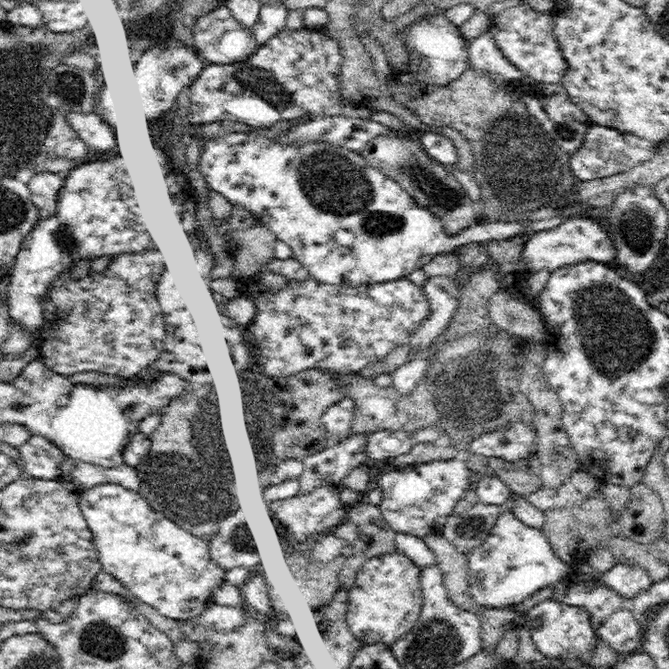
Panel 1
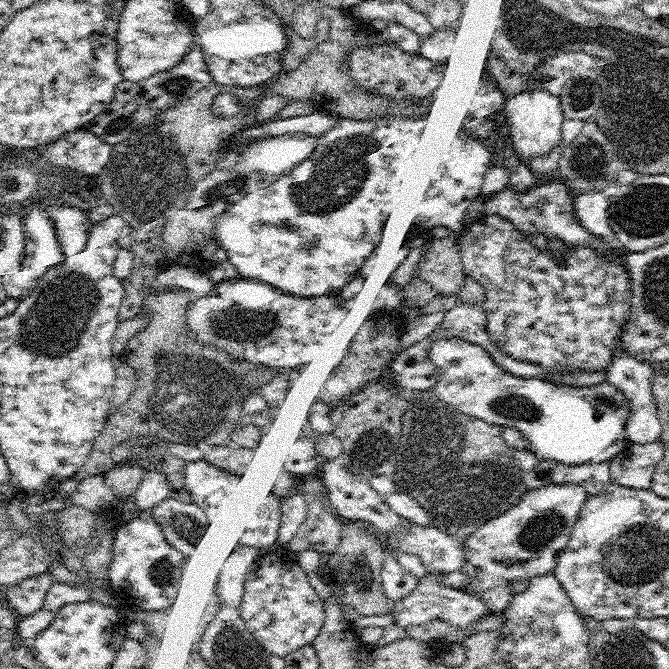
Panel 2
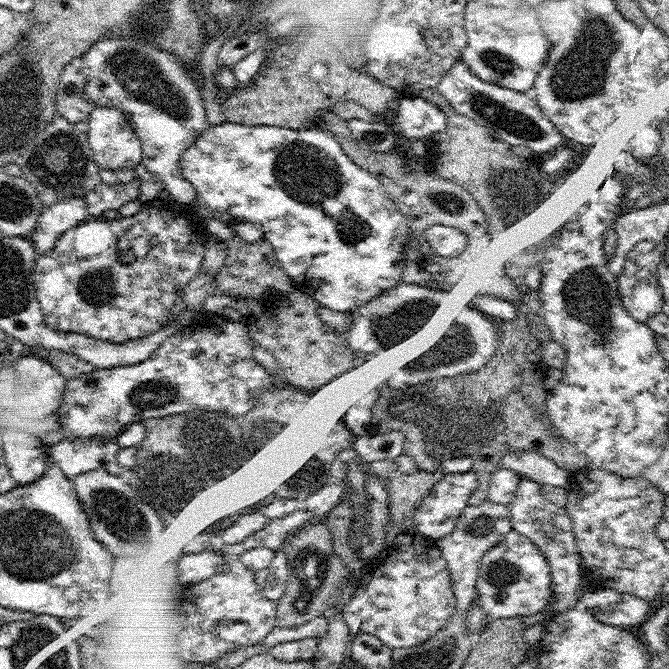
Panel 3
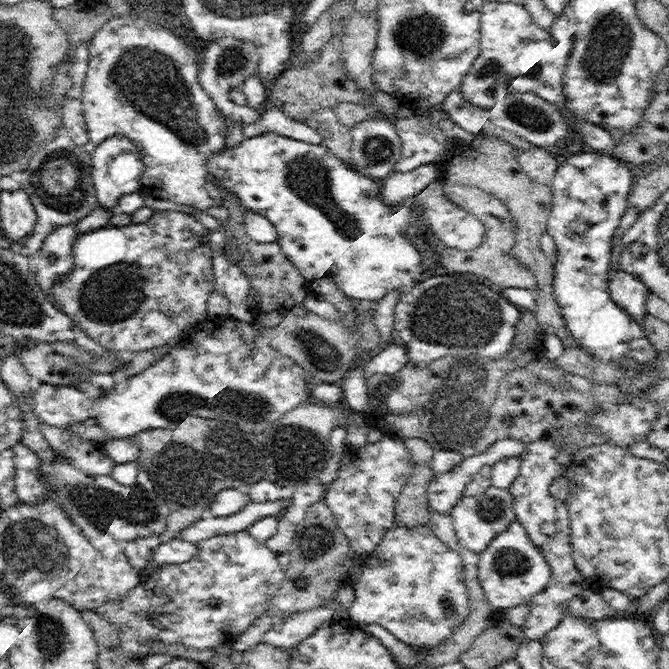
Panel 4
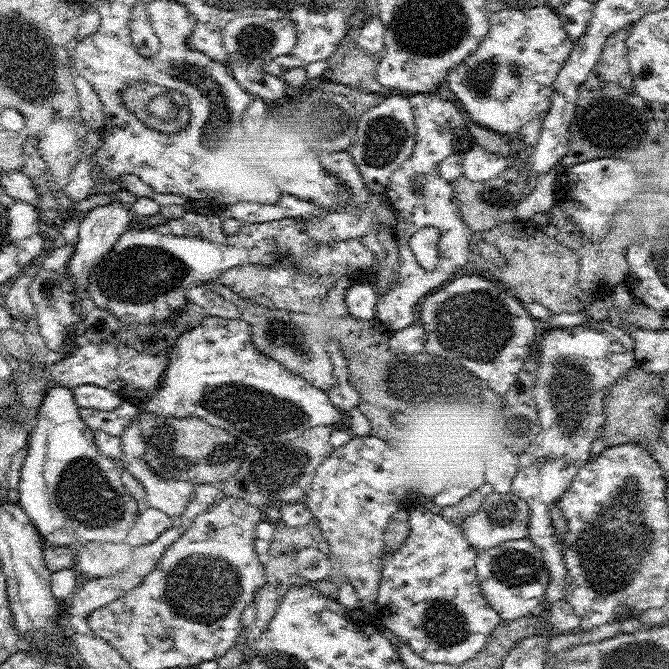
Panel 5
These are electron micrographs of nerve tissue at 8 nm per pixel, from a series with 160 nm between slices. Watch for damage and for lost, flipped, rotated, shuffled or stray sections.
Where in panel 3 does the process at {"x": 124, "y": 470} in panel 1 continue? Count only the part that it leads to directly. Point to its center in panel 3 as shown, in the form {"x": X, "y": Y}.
{"x": 74, "y": 457}

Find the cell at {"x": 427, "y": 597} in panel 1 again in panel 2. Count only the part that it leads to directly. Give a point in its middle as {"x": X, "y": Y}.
{"x": 238, "y": 659}

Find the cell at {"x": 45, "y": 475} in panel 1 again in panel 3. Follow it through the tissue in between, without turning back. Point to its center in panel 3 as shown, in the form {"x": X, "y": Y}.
{"x": 26, "y": 458}

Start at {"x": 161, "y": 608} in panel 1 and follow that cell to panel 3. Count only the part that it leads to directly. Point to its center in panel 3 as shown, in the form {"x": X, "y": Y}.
{"x": 120, "y": 520}

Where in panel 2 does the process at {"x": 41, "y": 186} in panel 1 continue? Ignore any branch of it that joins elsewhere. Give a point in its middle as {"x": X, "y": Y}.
{"x": 591, "y": 210}

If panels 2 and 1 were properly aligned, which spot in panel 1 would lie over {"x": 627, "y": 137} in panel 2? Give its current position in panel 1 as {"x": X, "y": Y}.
{"x": 22, "y": 137}

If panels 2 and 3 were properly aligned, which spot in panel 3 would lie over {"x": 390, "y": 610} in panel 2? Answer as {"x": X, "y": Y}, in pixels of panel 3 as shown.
{"x": 275, "y": 619}

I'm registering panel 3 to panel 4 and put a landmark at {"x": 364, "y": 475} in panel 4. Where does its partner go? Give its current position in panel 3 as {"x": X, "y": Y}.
{"x": 362, "y": 499}

